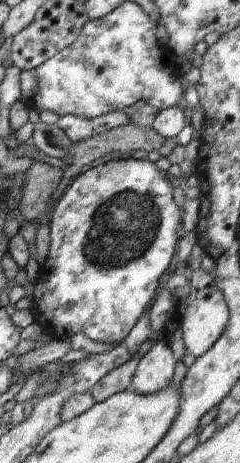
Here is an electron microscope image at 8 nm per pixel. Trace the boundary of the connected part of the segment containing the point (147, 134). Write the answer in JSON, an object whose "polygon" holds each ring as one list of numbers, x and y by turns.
{"polygon":[[129,122,104,133,74,141,66,156,62,158,65,176,73,178,89,167,93,160,113,152,128,154,133,150,145,149,150,153,153,150,158,151,165,139,152,126,142,127]]}

